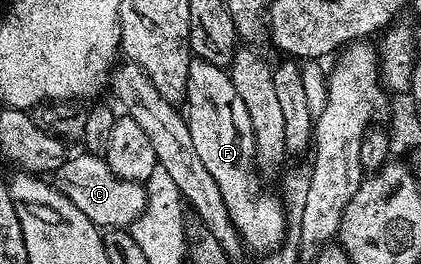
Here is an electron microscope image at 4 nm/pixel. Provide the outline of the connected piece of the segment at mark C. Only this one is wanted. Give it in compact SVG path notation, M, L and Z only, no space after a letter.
M79 152L74 158L73 155L66 157L62 166L55 171L55 185L57 191L67 200L71 200L71 204L75 204L75 208L79 208L79 212L83 212L83 216L87 216L87 220L91 220L98 228L132 227L145 207L145 187L142 183L122 180L119 176L115 176L115 172L111 172L104 157L86 152Z

